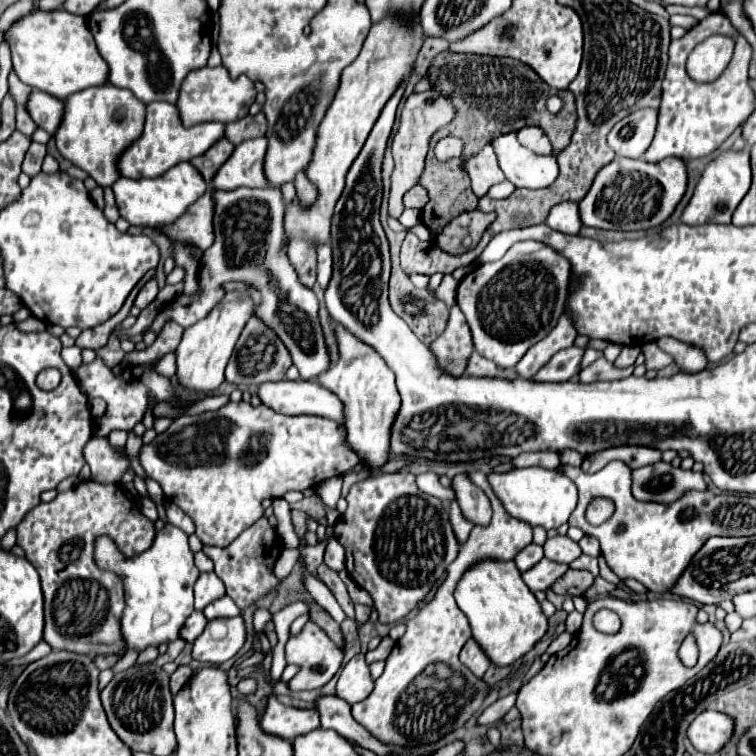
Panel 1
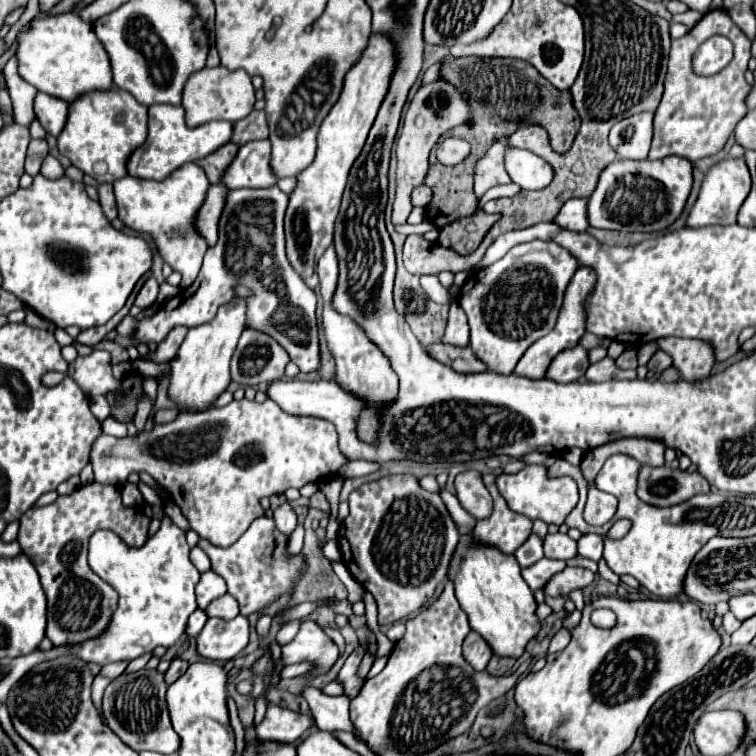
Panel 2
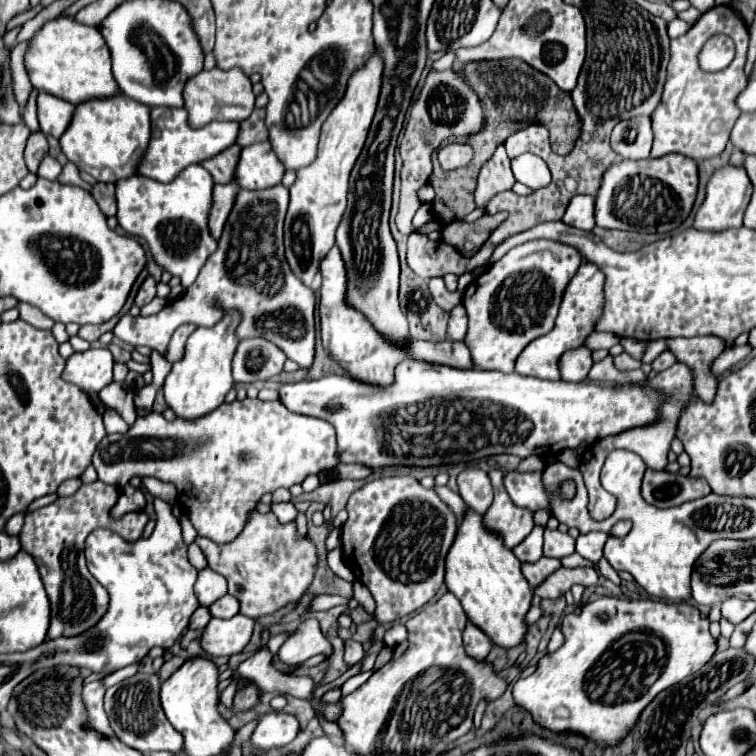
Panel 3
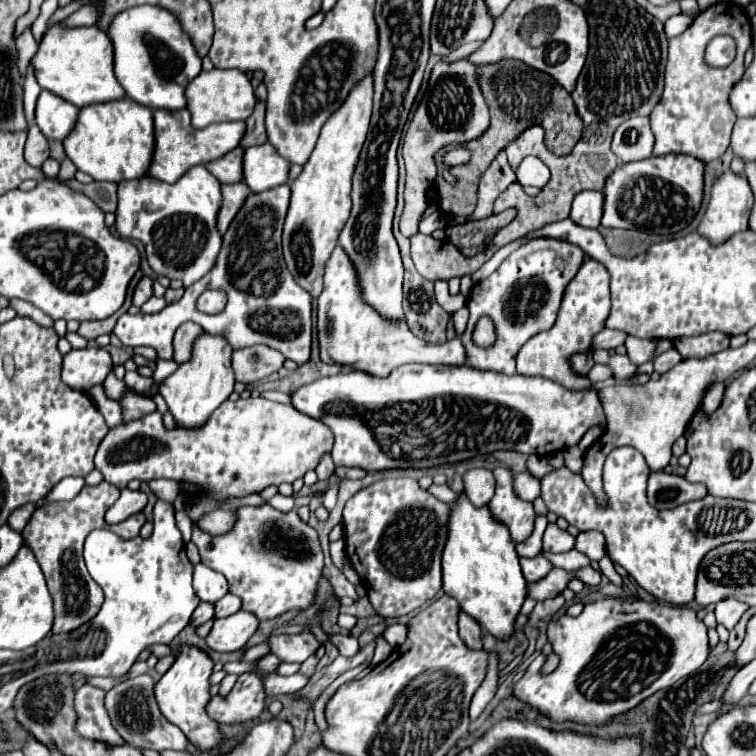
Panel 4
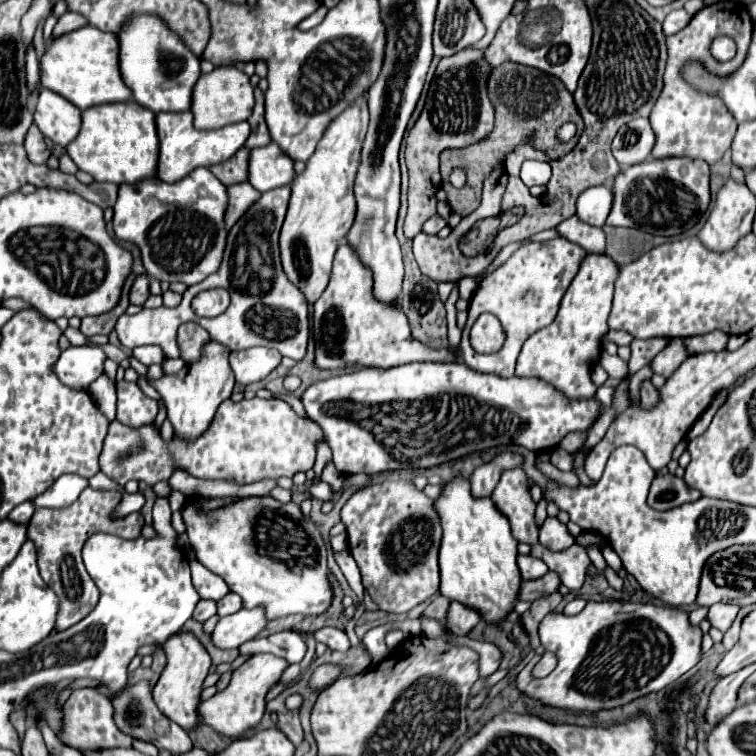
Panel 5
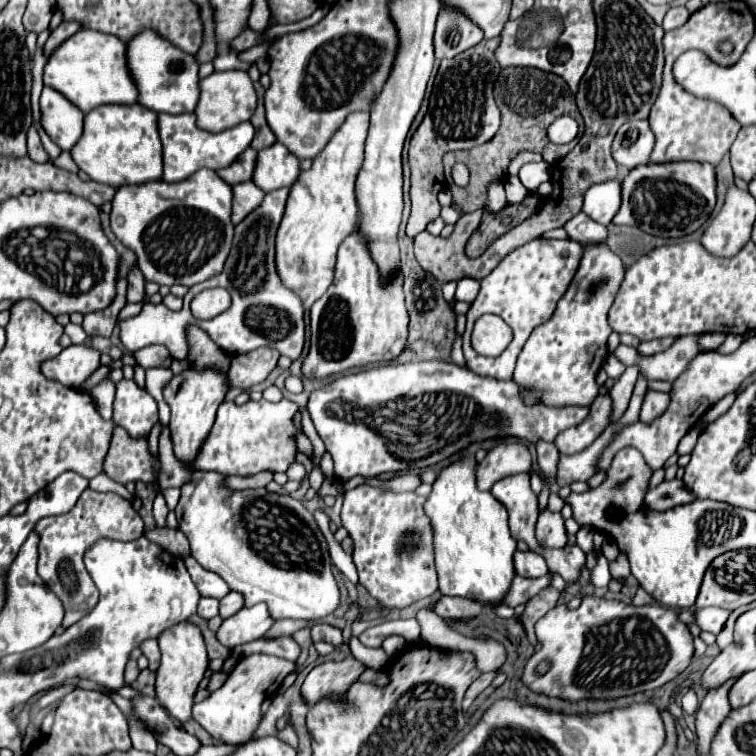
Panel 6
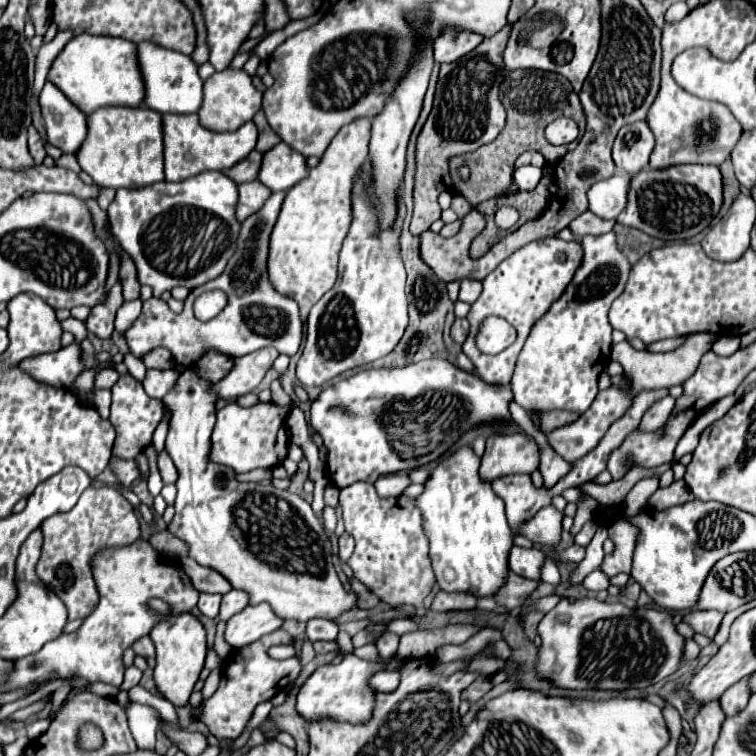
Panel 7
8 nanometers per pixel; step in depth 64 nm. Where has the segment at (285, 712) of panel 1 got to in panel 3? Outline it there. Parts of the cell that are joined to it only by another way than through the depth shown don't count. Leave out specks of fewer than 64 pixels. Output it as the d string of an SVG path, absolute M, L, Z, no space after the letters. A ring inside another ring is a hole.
M270 712L260 718L252 742L260 748L278 748L290 744L300 732L300 722L284 712Z

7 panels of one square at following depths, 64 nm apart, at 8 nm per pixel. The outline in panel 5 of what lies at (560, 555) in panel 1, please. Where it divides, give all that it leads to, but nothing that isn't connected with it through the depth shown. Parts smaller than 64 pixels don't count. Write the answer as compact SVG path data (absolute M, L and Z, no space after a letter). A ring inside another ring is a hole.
M546 518L544 526L540 528L540 544L548 550L566 550L574 544L574 536L570 536L566 526L560 524L558 518Z

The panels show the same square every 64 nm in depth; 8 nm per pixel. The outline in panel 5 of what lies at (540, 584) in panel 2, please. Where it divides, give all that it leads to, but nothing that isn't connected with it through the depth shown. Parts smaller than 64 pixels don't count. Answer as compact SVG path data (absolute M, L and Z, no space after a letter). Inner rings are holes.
M518 556L518 566L524 580L536 580L546 574L546 564L534 556Z

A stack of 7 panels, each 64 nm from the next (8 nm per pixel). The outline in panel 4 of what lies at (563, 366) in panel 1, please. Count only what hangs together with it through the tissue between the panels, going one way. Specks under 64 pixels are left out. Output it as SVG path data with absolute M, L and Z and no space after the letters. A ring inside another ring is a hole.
M580 352L580 354L572 356L572 372L578 372L580 376L586 376L592 366L594 366L592 352Z

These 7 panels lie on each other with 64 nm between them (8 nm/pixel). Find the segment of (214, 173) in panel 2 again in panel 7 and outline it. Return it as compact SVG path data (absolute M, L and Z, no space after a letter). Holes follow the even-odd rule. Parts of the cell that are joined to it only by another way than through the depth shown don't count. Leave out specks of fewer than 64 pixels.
M258 150L250 152L244 160L240 160L240 164L232 166L228 172L224 172L230 180L234 180L236 184L242 184L242 182L252 182L256 180L258 176L258 170L260 170L260 162L262 162L262 154Z

